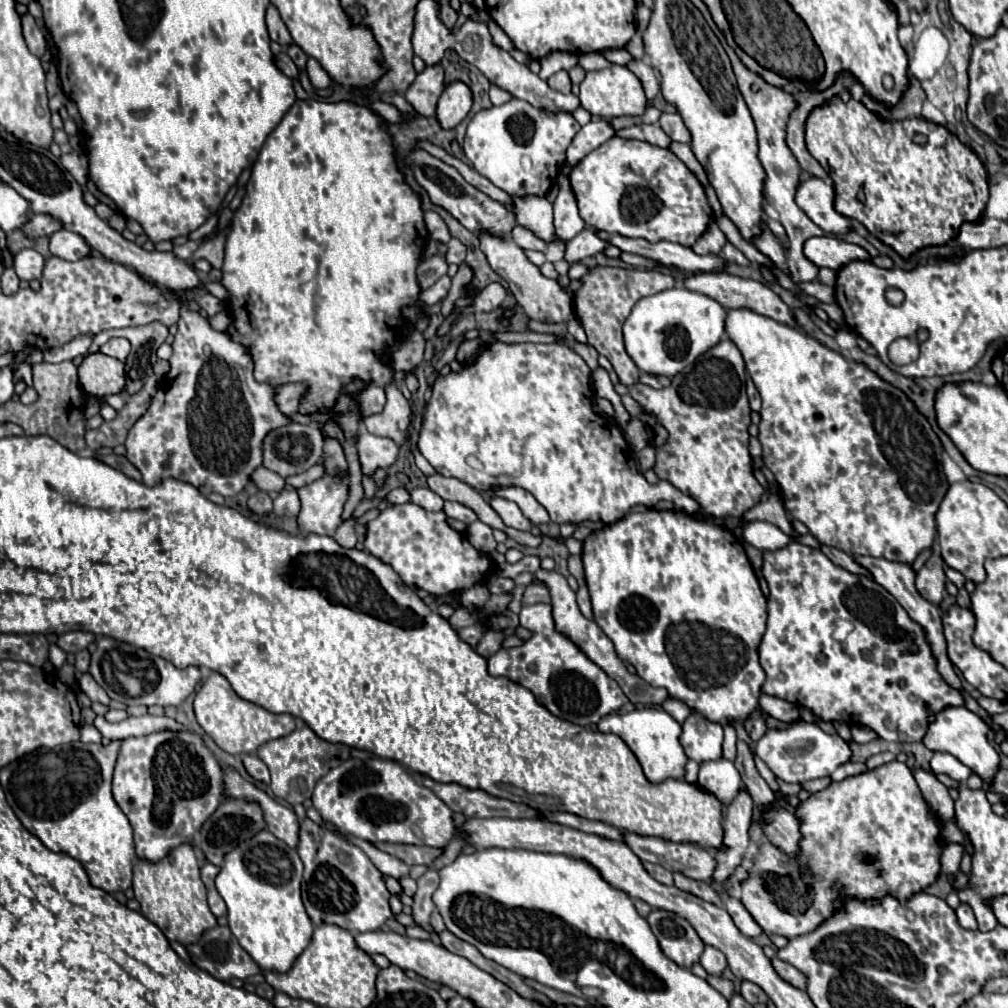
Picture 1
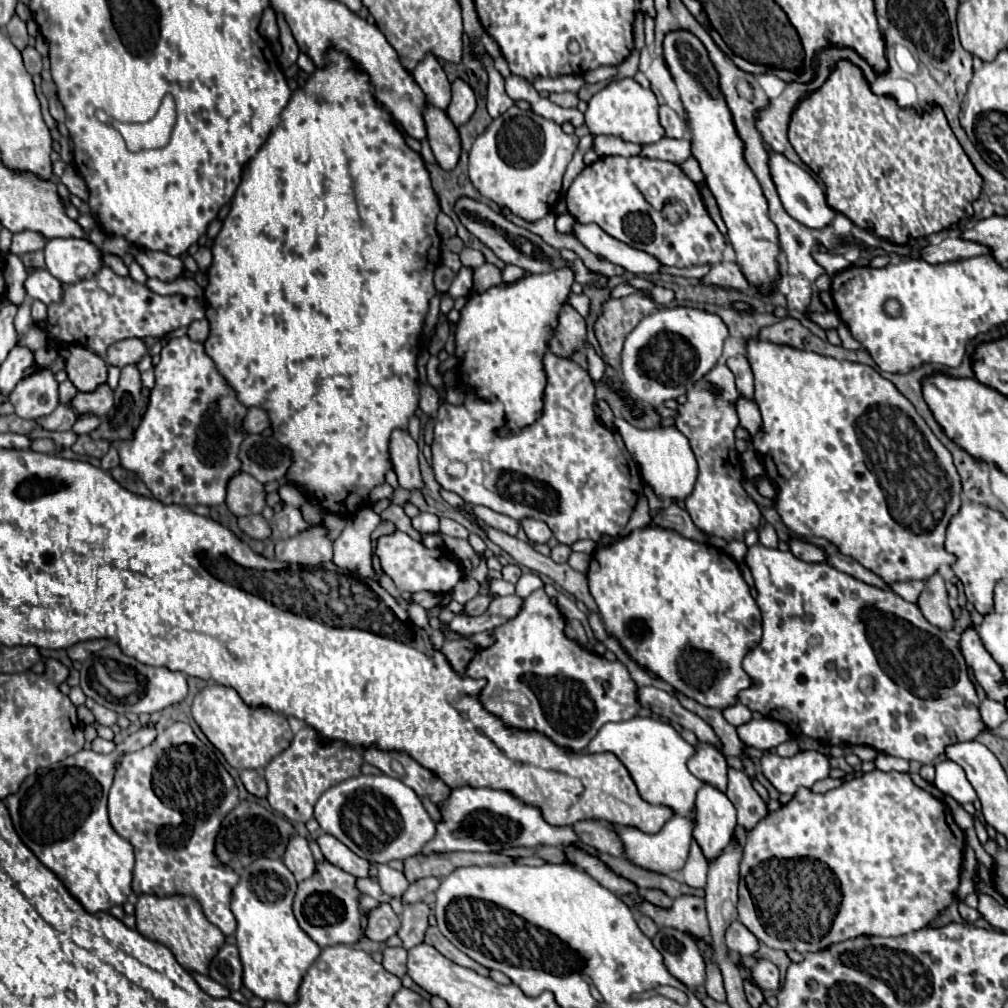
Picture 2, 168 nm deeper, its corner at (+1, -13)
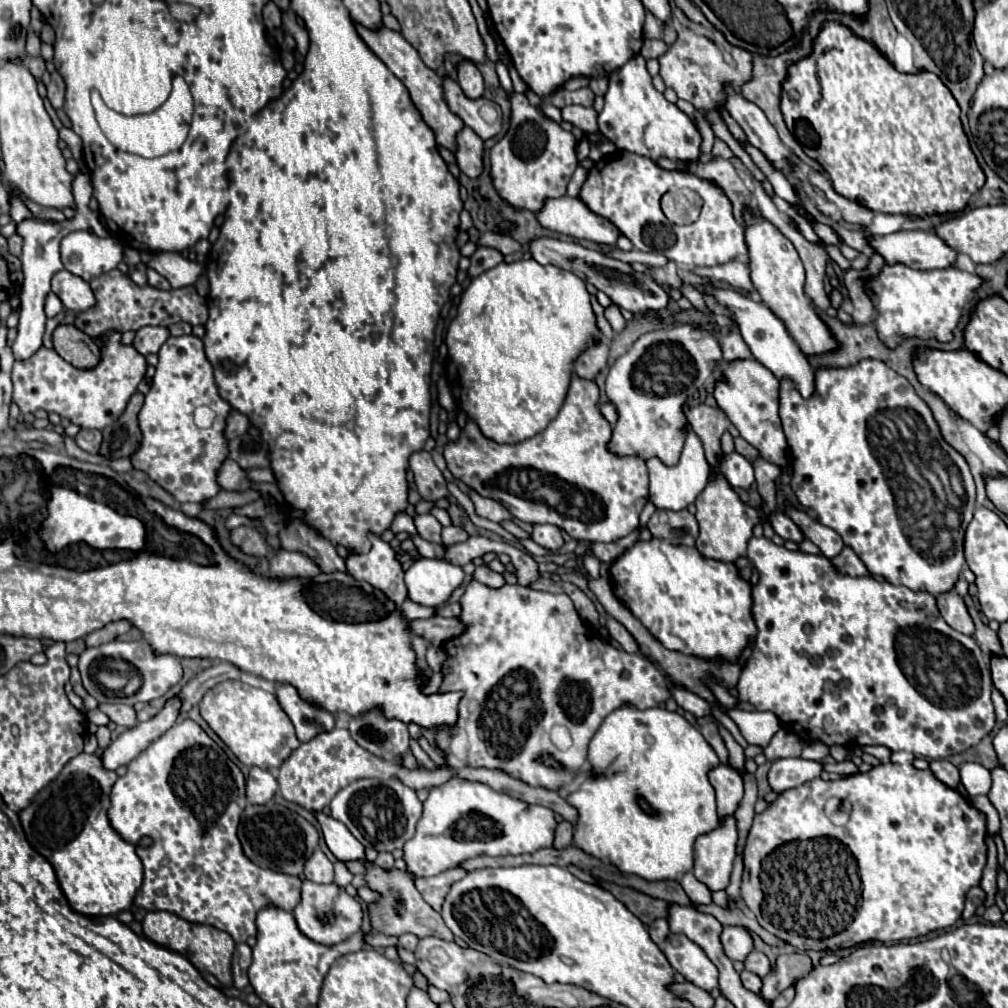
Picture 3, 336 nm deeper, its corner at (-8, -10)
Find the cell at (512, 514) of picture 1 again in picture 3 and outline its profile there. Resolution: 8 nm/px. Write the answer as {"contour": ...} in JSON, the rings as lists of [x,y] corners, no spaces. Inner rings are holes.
{"contour":[[[471,491],[469,497],[471,497],[471,501],[475,503],[477,515],[481,515],[481,517],[485,517],[485,519],[491,519],[491,521],[495,521],[495,523],[511,521],[511,519],[513,519],[511,513],[509,513],[501,503],[493,501],[493,499],[485,499],[485,497],[481,497],[481,495],[475,493],[475,491]]]}

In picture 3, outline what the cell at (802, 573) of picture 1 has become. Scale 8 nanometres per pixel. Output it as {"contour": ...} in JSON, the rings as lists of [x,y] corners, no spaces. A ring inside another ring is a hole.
{"contour":[[[751,537],[747,547],[747,557],[759,571],[759,583],[753,587],[753,615],[759,627],[755,647],[747,659],[739,677],[739,701],[751,703],[759,711],[773,711],[785,729],[793,731],[803,741],[821,741],[825,745],[883,745],[891,751],[911,751],[925,759],[947,759],[973,745],[977,745],[995,727],[995,709],[991,701],[991,671],[985,657],[971,635],[963,635],[951,629],[935,607],[935,597],[923,591],[911,591],[901,585],[891,585],[887,581],[877,581],[869,577],[851,577],[841,573],[823,555],[809,555],[803,551],[789,551],[775,545],[767,537]]]}

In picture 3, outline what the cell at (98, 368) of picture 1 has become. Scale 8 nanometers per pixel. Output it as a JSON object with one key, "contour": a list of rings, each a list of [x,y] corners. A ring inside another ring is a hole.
{"contour":[[[59,325],[53,331],[53,345],[55,351],[73,367],[91,369],[95,367],[95,363],[99,363],[101,349],[89,335],[79,331],[75,325]]]}

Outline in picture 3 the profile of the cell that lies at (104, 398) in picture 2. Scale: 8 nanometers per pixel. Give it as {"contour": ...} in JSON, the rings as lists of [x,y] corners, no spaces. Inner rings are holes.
{"contour":[[[109,333],[105,341],[97,341],[101,347],[101,363],[95,369],[81,371],[63,361],[53,349],[41,347],[31,359],[15,361],[13,365],[13,401],[21,413],[33,413],[43,409],[55,411],[67,417],[71,423],[89,429],[103,429],[111,425],[127,407],[129,397],[145,377],[147,361],[131,345],[121,345],[121,333]]]}

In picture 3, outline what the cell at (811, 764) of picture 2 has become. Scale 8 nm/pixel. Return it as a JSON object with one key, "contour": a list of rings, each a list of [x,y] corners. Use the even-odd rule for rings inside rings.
{"contour":[[[801,757],[777,759],[769,769],[769,785],[773,791],[783,793],[787,789],[795,789],[811,779],[821,777],[823,765],[819,761],[807,761]]]}

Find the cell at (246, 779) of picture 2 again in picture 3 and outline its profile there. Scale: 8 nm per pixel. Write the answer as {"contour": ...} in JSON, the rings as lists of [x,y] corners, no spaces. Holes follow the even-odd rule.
{"contour":[[[251,767],[249,777],[247,777],[247,801],[255,805],[267,803],[277,791],[277,781],[275,777],[259,767]]]}

